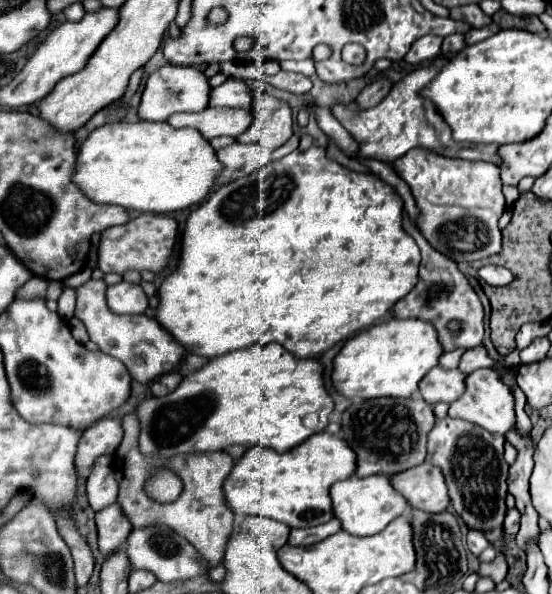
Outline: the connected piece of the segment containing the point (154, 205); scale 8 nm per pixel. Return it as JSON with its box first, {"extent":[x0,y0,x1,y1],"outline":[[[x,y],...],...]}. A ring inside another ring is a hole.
{"extent":[74,122,222,214],"outline":[[[116,122],[116,124],[104,124],[100,128],[96,128],[86,142],[80,146],[78,152],[78,162],[76,162],[76,174],[74,174],[74,184],[84,190],[84,194],[94,200],[94,202],[106,202],[106,204],[118,204],[124,208],[132,208],[132,210],[140,210],[140,212],[154,212],[154,214],[168,214],[168,212],[176,212],[176,210],[184,210],[196,204],[202,204],[212,192],[214,192],[214,178],[218,178],[218,170],[222,170],[222,164],[216,160],[216,150],[210,146],[210,142],[206,142],[206,138],[202,138],[202,134],[198,134],[198,130],[174,130],[168,122]]]}

